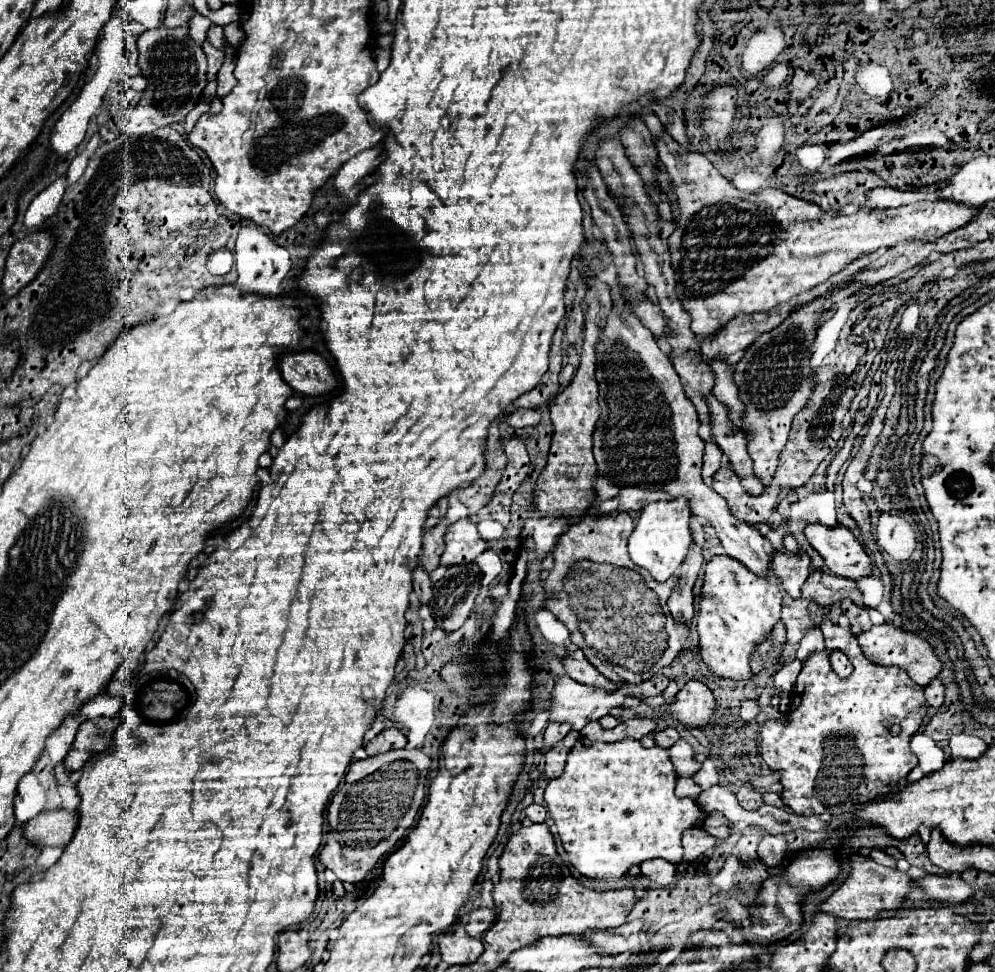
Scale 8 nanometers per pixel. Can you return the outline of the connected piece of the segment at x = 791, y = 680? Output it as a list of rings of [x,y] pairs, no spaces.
[[[795,659],[787,665],[783,665],[775,677],[773,677],[773,683],[775,683],[775,689],[777,691],[785,691],[785,693],[791,693],[793,687],[795,687],[795,681],[797,681],[797,675],[801,673],[801,661]]]

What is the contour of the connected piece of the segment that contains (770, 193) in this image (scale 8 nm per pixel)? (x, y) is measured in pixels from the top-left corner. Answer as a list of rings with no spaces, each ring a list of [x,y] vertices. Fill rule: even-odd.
[[[663,133],[653,141],[657,145],[663,169],[671,177],[671,187],[679,205],[679,221],[667,243],[677,279],[675,291],[683,309],[691,315],[691,327],[695,335],[713,335],[721,325],[727,323],[727,319],[733,319],[741,313],[769,311],[775,305],[829,281],[851,261],[869,255],[879,247],[891,247],[905,239],[935,241],[941,235],[969,223],[977,211],[975,207],[937,199],[903,205],[897,209],[861,209],[853,215],[841,215],[839,211],[823,211],[817,203],[797,199],[781,189],[763,189],[759,193],[739,191],[711,165],[705,155],[681,149],[669,133]]]

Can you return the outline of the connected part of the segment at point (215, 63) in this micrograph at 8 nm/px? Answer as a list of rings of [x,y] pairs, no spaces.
[[[203,43],[203,51],[205,51],[205,55],[207,55],[207,65],[209,65],[207,71],[217,73],[217,71],[221,69],[221,65],[223,65],[223,59],[225,59],[223,51],[215,49],[215,47],[209,45],[209,43]]]

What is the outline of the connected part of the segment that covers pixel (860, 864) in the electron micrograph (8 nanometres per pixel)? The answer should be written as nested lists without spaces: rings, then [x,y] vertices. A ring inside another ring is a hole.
[[[851,855],[849,867],[851,867],[849,877],[837,887],[837,891],[829,899],[821,903],[819,909],[823,913],[829,913],[841,919],[871,919],[881,909],[897,909],[903,903],[907,891],[911,889],[911,877],[907,873],[891,869],[891,867],[883,867],[871,861],[869,857]]]

